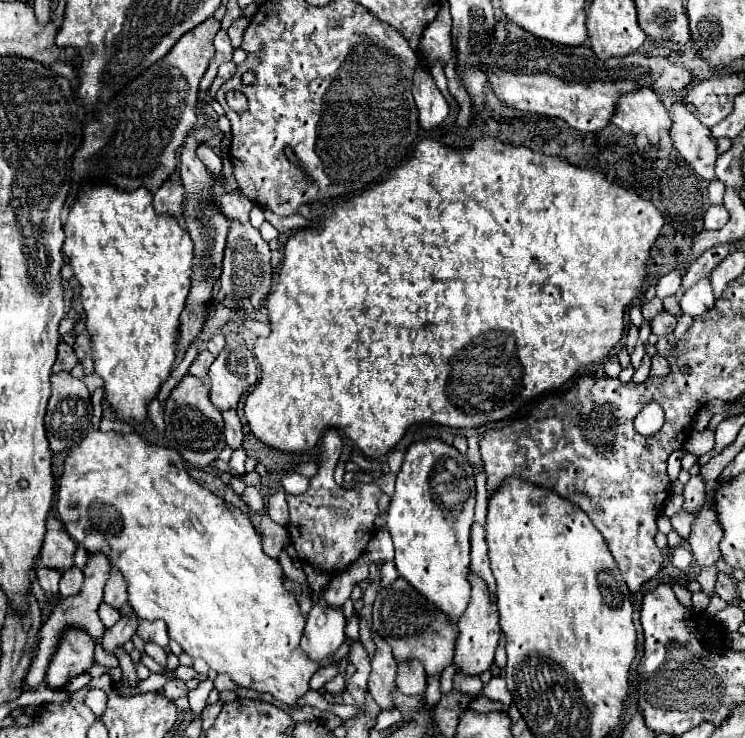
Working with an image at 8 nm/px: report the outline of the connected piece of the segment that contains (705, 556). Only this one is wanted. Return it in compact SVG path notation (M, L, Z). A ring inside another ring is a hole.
M706 503L702 507L702 511L698 513L696 521L692 523L692 531L688 537L688 543L692 547L692 555L694 555L700 569L712 567L720 559L718 543L720 543L722 535L724 535L724 531L718 523L716 509L710 503Z

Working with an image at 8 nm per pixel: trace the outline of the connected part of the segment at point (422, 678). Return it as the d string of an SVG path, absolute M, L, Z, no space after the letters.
M402 661L396 671L396 685L406 695L422 695L426 691L426 671L420 661Z

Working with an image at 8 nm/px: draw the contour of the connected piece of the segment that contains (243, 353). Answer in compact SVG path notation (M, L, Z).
M232 341L210 367L210 401L216 409L236 409L242 393L258 381L254 355L246 345Z

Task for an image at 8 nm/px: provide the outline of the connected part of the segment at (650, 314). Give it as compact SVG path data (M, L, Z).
M654 297L652 301L644 303L644 307L642 307L642 315L644 315L644 319L654 319L654 315L660 313L662 309L664 309L664 307L662 307L662 299L660 299L660 297Z

